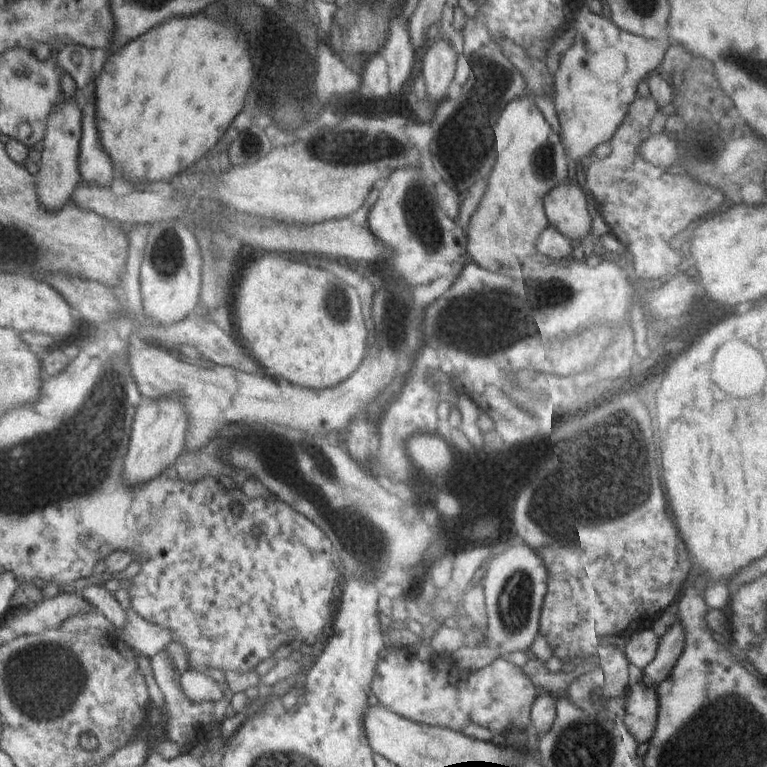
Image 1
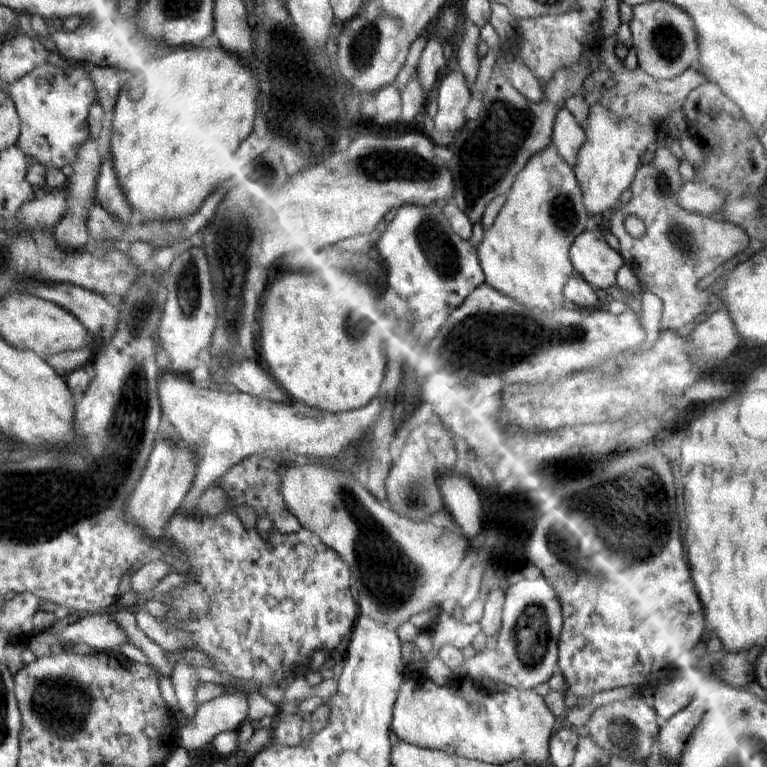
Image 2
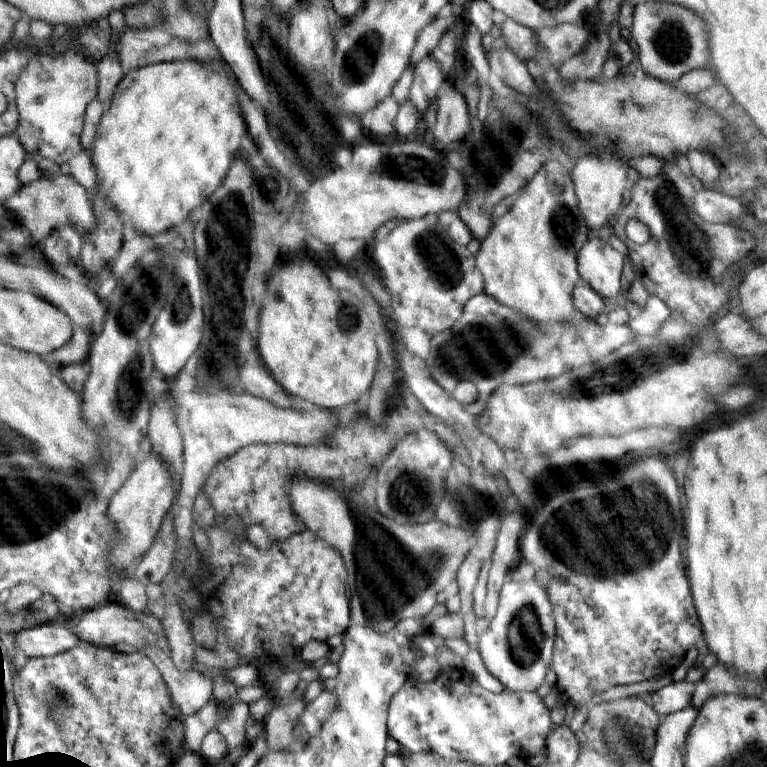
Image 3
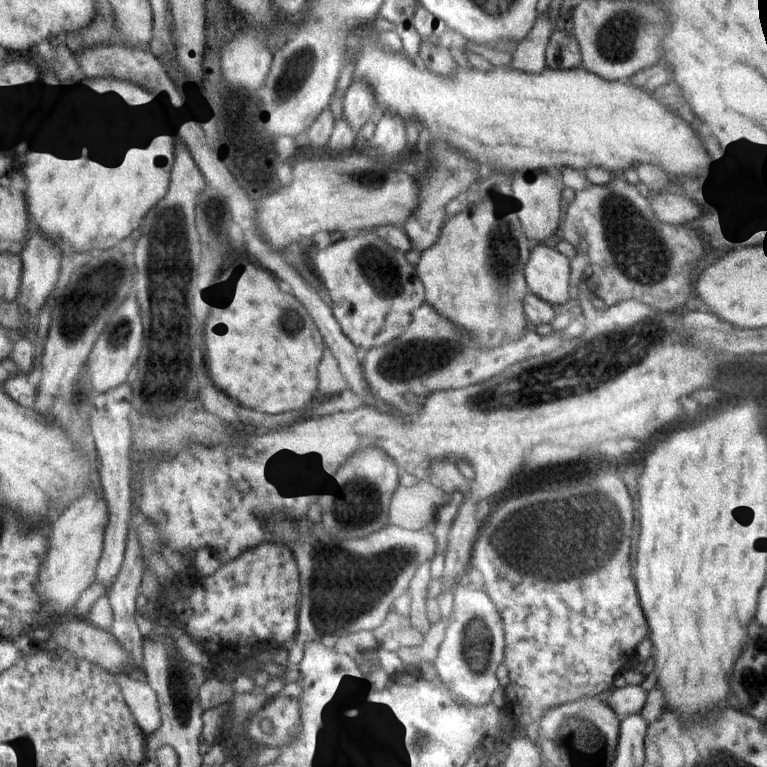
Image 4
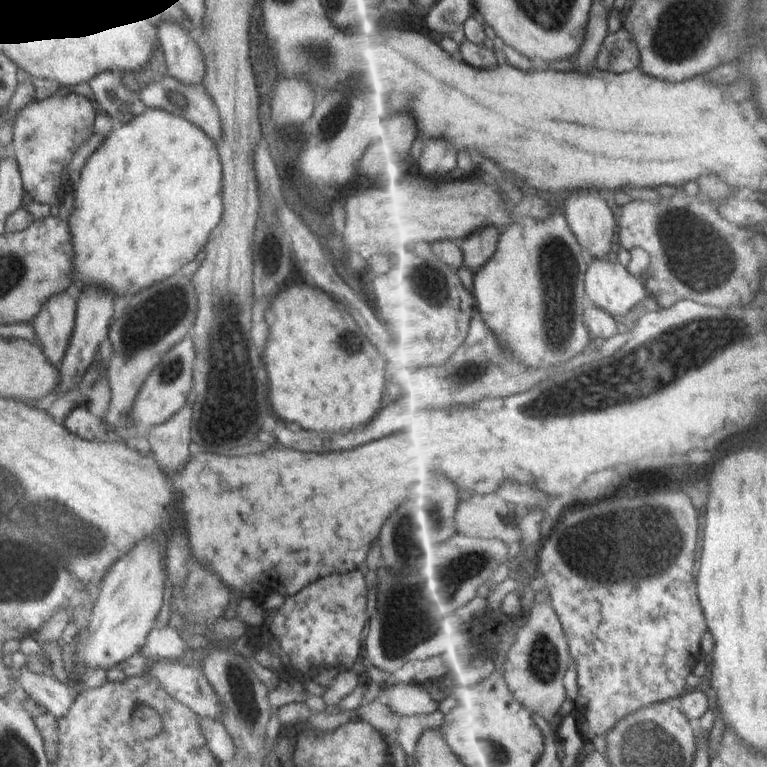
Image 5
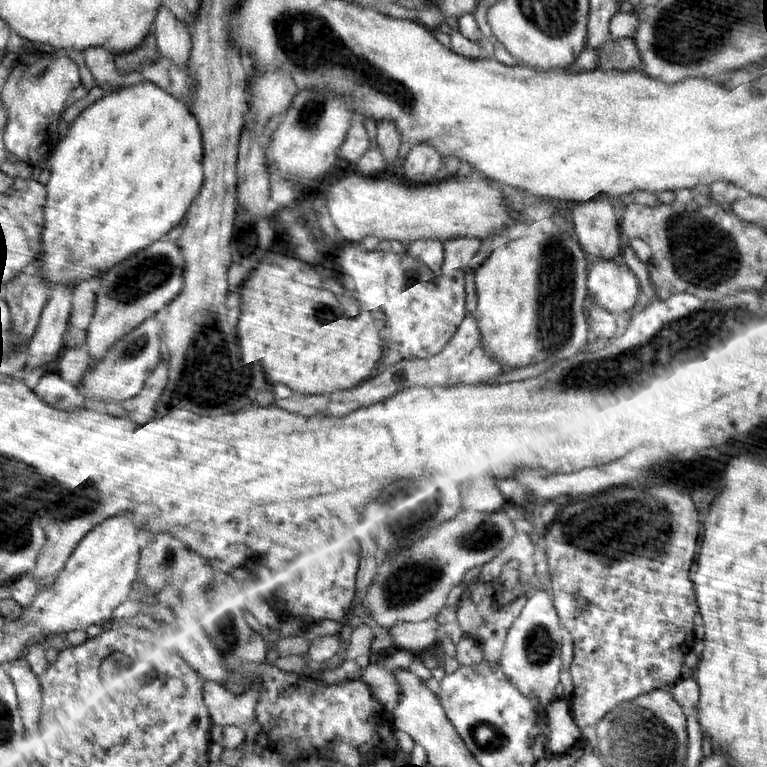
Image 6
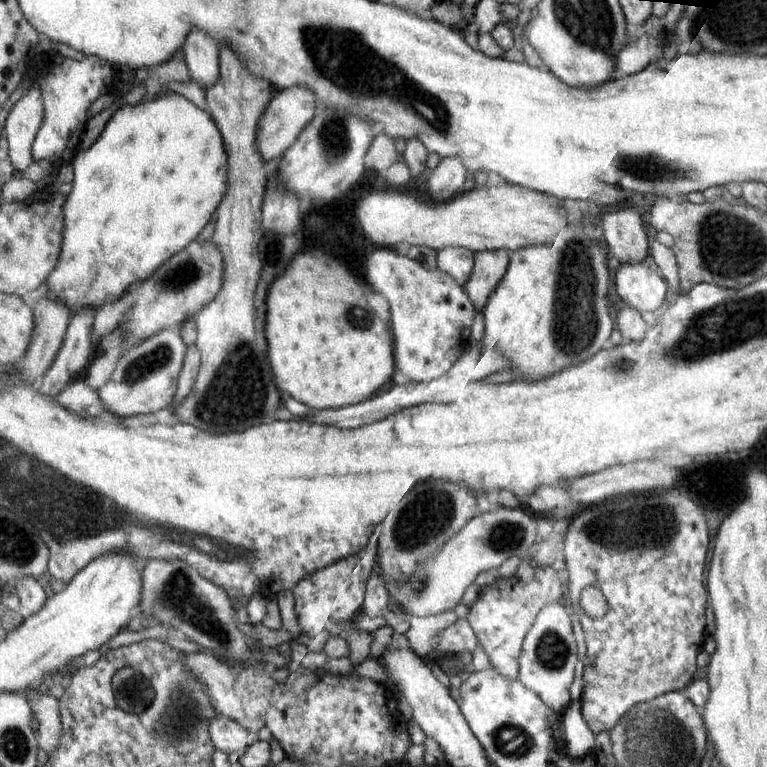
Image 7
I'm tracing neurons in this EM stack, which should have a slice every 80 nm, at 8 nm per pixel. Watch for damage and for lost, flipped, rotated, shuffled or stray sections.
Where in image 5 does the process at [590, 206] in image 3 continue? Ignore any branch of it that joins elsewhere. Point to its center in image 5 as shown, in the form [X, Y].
[588, 214]

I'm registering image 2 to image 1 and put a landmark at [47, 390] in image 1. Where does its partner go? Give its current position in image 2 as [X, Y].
[69, 414]

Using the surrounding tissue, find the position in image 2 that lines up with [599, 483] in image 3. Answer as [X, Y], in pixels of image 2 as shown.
[596, 479]

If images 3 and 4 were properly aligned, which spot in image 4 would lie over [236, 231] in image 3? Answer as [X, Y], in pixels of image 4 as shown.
[180, 241]

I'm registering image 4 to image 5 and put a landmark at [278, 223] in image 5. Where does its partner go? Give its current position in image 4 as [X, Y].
[221, 197]

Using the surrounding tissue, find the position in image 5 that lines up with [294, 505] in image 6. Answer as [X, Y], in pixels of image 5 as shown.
[307, 541]

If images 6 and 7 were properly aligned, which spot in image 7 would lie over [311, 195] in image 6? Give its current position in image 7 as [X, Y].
[342, 199]

